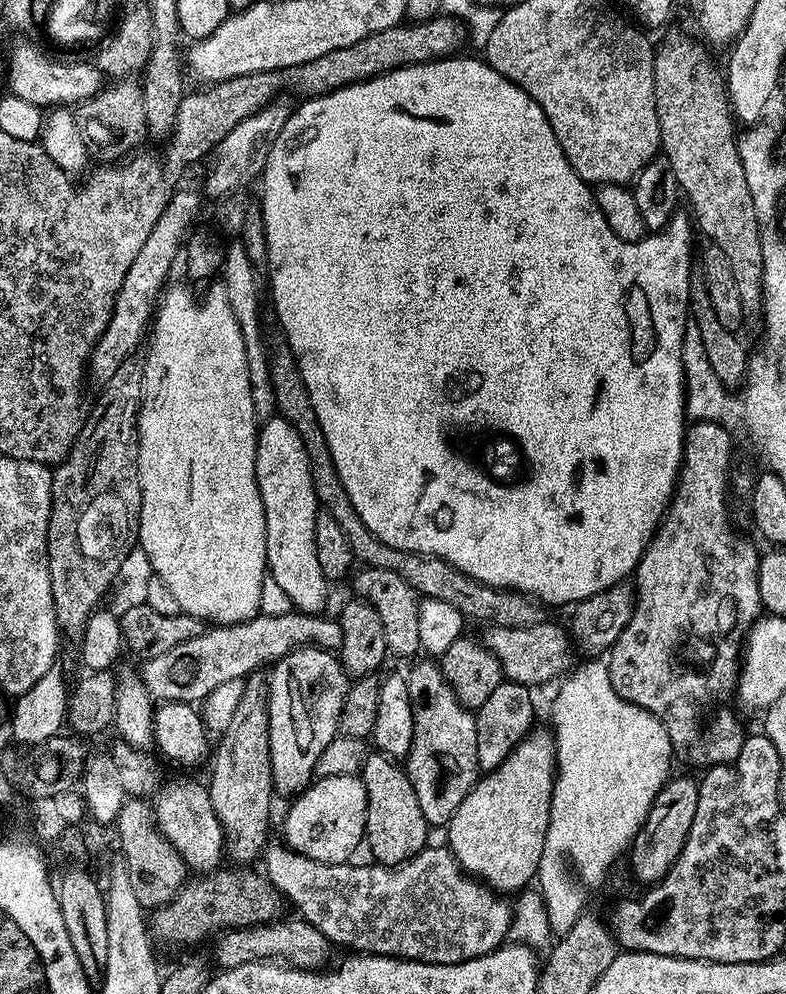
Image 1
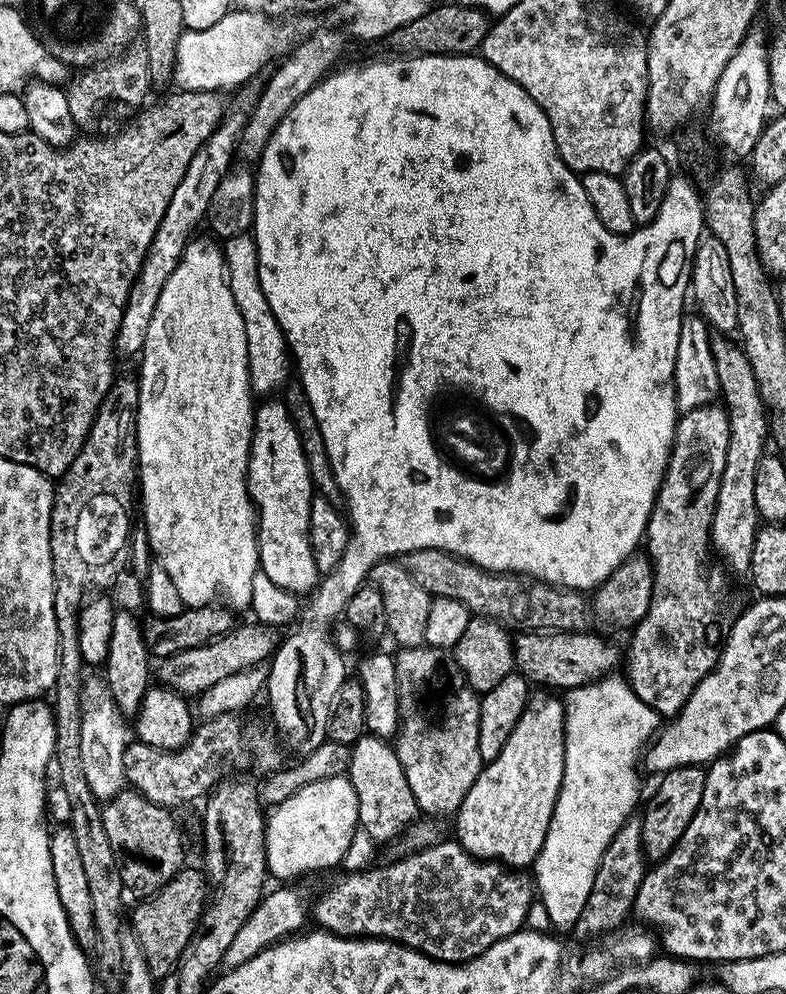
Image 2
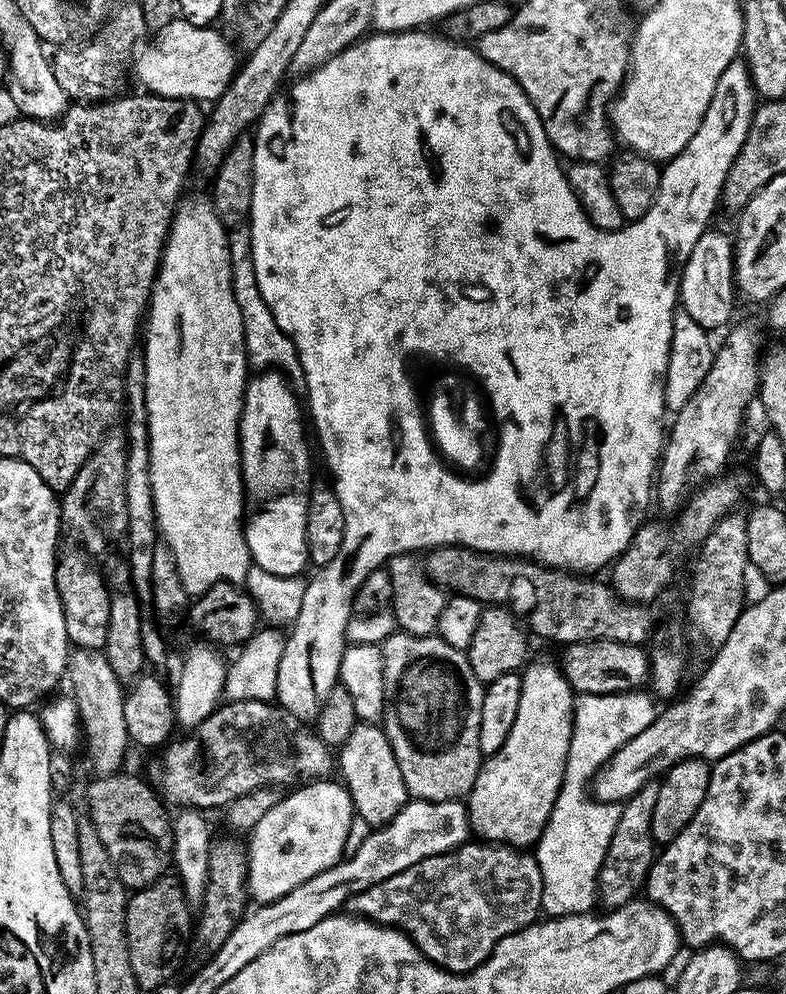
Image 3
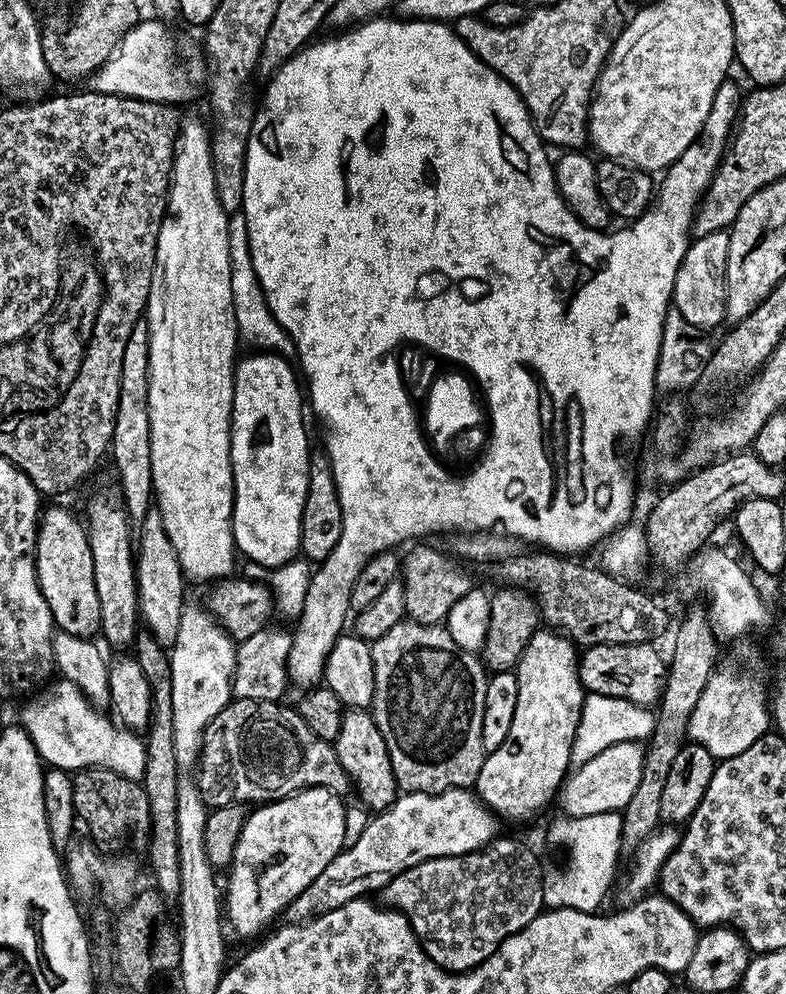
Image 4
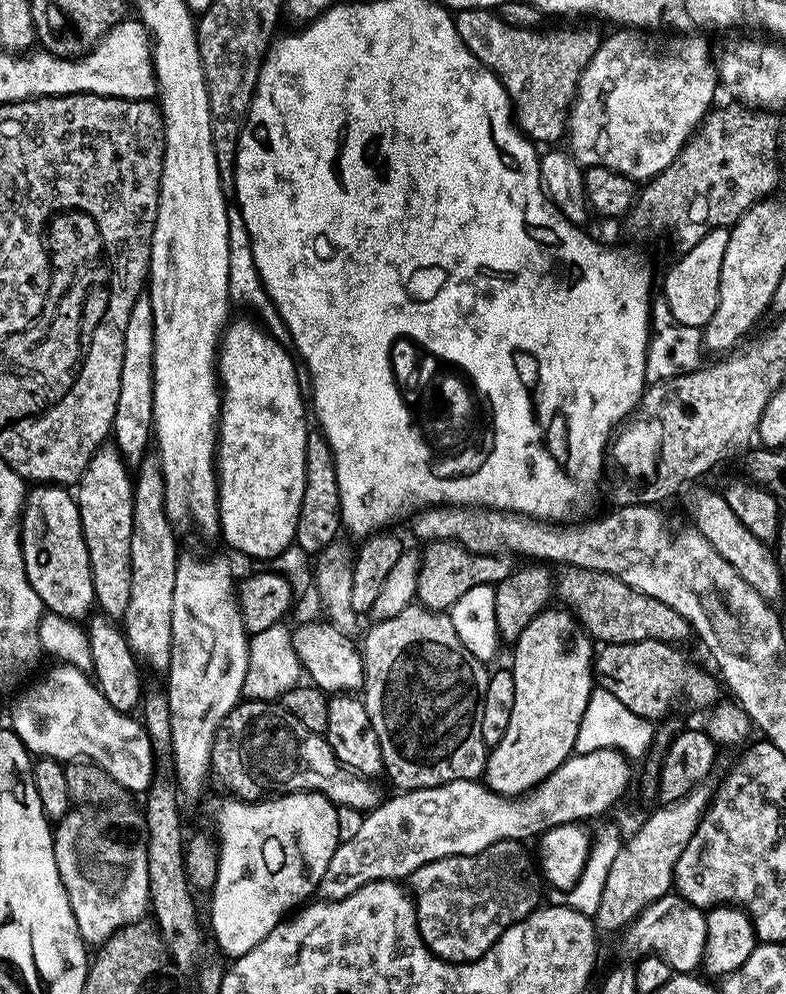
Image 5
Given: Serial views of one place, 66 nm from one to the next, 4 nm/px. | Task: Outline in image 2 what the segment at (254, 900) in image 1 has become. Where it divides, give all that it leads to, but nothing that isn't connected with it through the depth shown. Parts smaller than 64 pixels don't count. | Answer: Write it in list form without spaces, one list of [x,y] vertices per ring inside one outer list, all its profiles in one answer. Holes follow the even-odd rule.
[[[185,866],[153,896],[143,897],[132,912],[131,935],[138,942],[146,958],[146,966],[154,978],[162,978],[172,972],[178,962],[178,954],[186,950],[186,942],[200,924],[200,916],[208,903],[210,885],[205,873],[196,868]]]

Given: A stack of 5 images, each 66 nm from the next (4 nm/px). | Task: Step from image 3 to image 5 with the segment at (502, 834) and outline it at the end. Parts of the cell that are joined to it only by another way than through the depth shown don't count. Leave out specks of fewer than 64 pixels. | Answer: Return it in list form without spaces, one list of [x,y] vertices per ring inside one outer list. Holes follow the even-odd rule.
[[[560,606],[552,607],[545,607],[514,641],[513,648],[516,649],[512,652],[512,664],[510,663],[514,678],[514,711],[510,714],[510,726],[506,726],[502,742],[491,745],[482,777],[483,783],[490,790],[503,796],[520,796],[528,792],[573,755],[578,726],[582,722],[582,714],[586,714],[588,699],[594,687],[592,637],[580,627],[579,620],[571,612]]]

